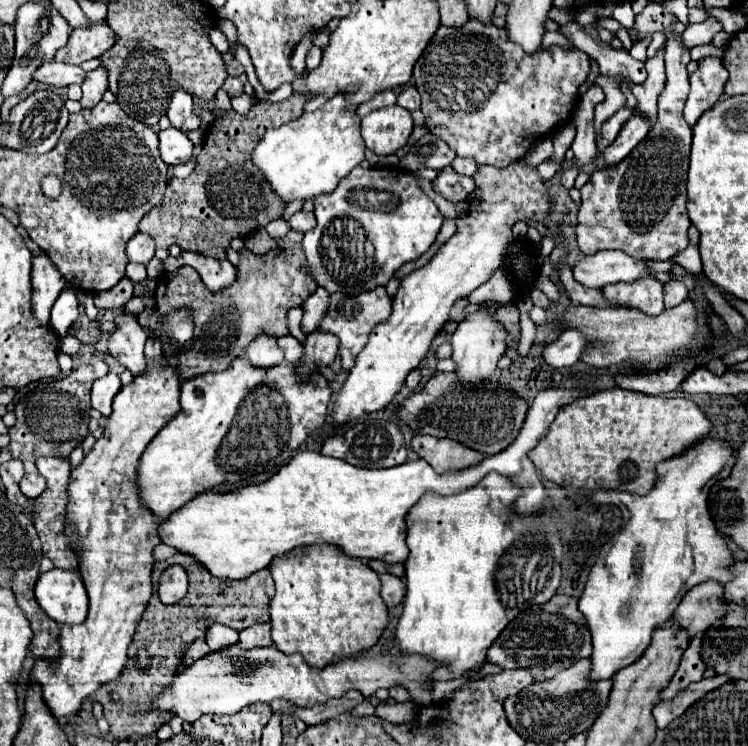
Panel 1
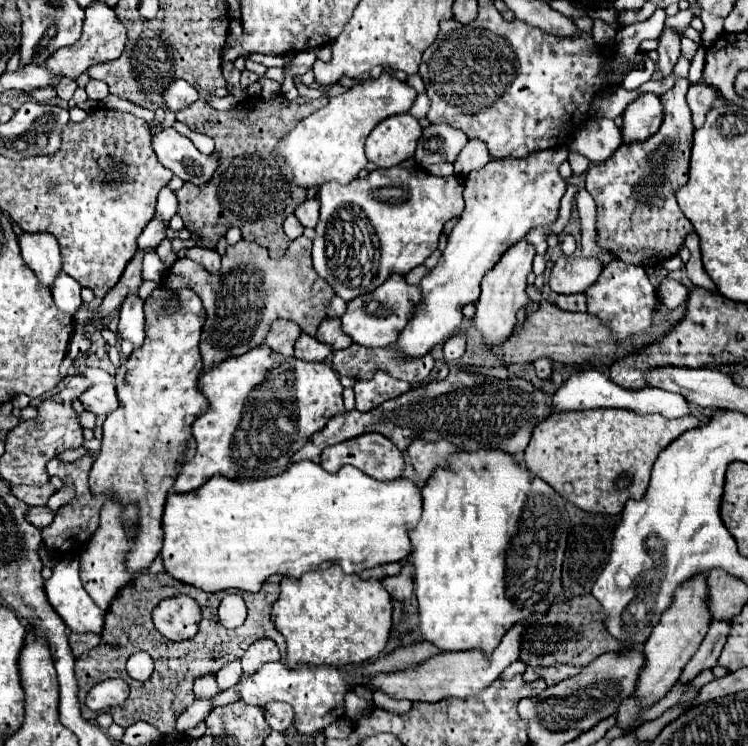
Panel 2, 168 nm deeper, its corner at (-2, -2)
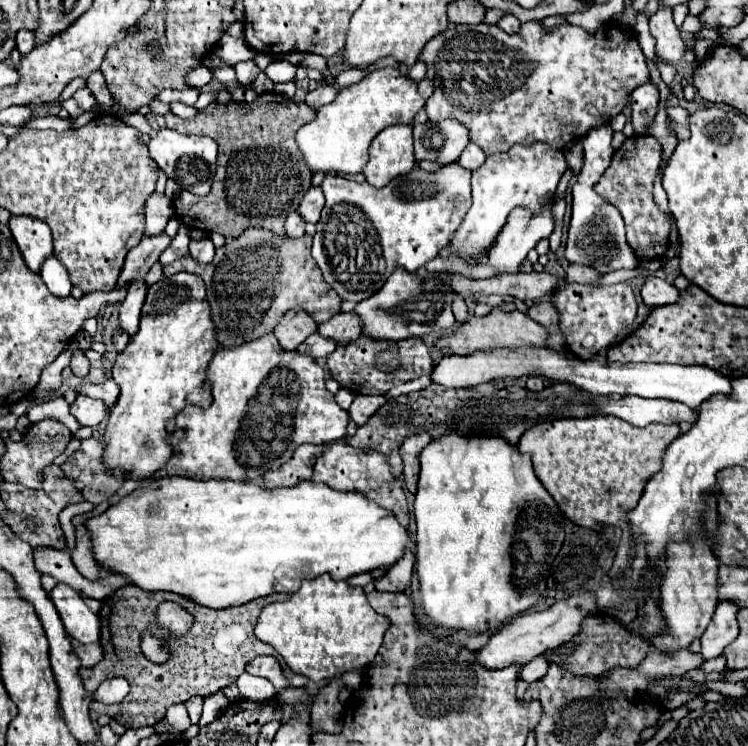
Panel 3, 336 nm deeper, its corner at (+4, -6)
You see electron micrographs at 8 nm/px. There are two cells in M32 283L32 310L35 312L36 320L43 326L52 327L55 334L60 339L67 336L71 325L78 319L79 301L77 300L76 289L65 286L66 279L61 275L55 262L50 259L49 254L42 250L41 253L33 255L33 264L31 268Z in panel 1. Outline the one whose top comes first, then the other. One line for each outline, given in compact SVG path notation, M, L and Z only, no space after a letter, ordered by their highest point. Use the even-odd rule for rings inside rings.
M45 250L33 255L31 283L32 310L39 324L48 326L51 309L59 293L63 291L66 279Z
M65 286L63 291L59 293L55 304L50 312L50 327L60 339L67 336L67 332L71 325L75 324L78 319L79 301L77 300L76 289Z

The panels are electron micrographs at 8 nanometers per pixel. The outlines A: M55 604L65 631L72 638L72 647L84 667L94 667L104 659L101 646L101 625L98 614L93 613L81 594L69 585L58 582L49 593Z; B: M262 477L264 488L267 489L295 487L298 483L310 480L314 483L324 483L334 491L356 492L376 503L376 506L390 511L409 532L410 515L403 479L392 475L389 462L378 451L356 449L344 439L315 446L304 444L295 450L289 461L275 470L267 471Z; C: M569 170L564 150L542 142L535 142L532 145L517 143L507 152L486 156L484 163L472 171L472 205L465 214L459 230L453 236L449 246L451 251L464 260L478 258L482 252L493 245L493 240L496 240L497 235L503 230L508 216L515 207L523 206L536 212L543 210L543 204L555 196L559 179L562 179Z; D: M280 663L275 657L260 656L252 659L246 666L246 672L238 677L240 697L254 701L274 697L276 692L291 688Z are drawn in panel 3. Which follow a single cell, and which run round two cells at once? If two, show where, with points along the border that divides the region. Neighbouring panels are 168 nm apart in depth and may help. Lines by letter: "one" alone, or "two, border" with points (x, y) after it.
A: two, border (72, 640), (75, 639), (83, 643), (99, 642)
B: two, border (325, 444), (313, 462), (310, 479)
C: one
D: two, border (245, 672), (266, 678), (276, 691)

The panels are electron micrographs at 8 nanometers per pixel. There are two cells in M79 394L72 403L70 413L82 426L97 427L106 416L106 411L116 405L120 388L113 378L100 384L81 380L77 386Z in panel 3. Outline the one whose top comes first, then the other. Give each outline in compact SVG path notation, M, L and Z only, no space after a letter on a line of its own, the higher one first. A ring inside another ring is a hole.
M113 378L104 380L100 384L92 384L89 381L81 380L77 386L79 394L85 394L91 398L104 401L108 409L116 405L120 394L120 388Z
M78 394L75 401L70 406L70 413L82 426L97 427L106 416L104 401L91 398L85 394Z

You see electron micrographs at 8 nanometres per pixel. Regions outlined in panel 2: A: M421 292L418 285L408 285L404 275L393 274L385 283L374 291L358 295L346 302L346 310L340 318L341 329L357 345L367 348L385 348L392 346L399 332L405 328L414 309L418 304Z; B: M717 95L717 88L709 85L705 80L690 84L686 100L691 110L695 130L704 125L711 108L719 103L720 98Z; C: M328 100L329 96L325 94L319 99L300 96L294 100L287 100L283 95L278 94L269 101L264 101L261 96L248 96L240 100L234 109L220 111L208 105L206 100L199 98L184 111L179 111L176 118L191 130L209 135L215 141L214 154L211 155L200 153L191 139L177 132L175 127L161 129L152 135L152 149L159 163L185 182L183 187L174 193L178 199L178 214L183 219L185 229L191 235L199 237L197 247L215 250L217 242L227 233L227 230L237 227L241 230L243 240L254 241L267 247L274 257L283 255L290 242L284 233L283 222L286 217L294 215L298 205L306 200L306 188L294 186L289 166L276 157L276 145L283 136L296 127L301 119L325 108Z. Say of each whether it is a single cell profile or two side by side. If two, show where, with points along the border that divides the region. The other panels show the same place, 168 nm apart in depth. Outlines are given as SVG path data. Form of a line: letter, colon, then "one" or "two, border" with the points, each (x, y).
A: one
B: one
C: two, border (215, 153), (217, 165), (212, 175), (202, 185), (189, 181), (185, 182)

